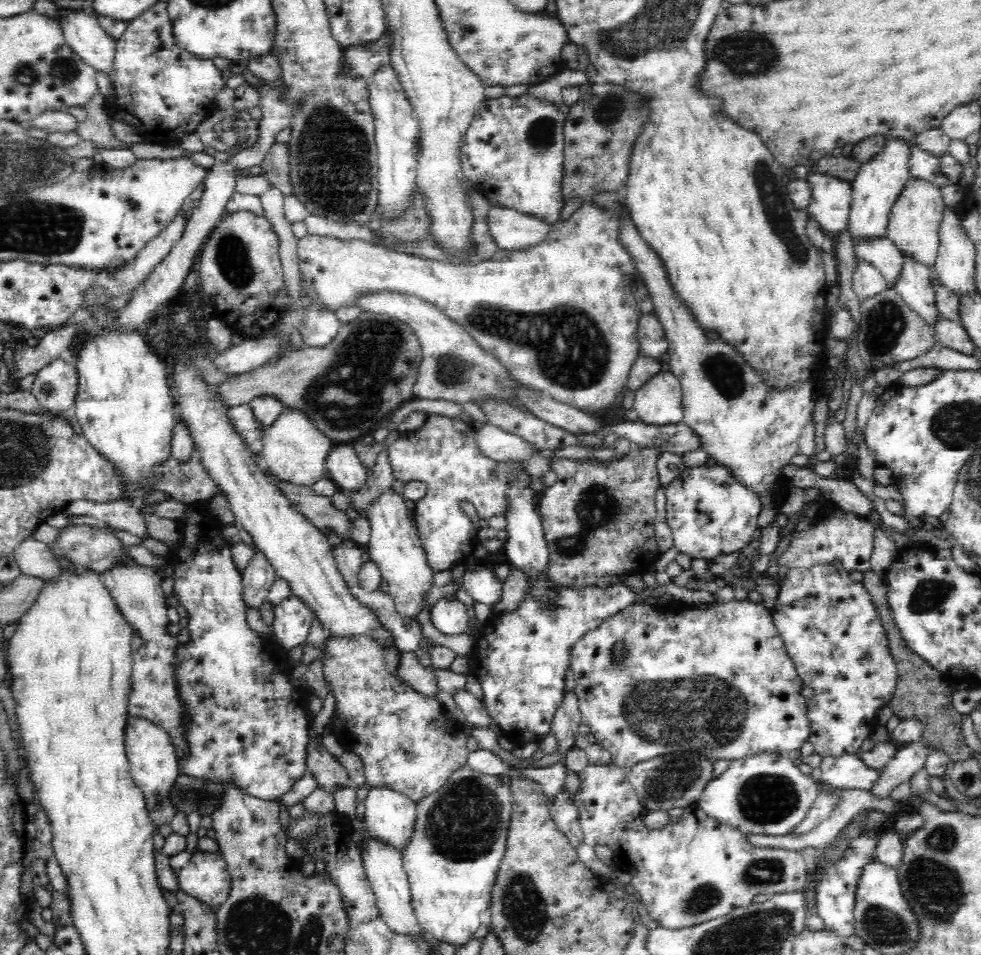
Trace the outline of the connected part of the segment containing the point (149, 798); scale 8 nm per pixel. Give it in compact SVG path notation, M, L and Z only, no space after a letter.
M131 714L126 716L124 750L130 765L130 774L136 786L144 793L147 812L156 826L170 823L170 819L176 814L176 809L167 804L168 792L172 784L181 777L178 774L175 748L170 742L166 731L147 718L131 716Z

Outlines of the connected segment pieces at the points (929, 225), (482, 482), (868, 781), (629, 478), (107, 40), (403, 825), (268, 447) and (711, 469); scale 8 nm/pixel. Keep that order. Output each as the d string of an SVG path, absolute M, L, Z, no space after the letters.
M909 178L892 207L887 226L887 237L904 258L912 257L928 268L934 266L940 246L939 226L946 206L937 186L922 179Z
M437 413L427 414L423 424L415 430L398 432L397 439L390 443L386 452L396 481L405 484L420 481L428 487L426 496L411 504L427 564L435 572L451 569L455 564L464 565L473 554L478 539L472 520L460 509L459 503L472 503L481 520L506 517L508 488L520 474L516 462L488 459L480 452L477 433L471 423Z
M856 754L842 756L822 756L821 782L835 789L870 790L878 771L866 767Z
M645 447L605 463L550 457L551 470L557 474L558 480L538 495L536 507L549 548L547 575L553 582L562 583L570 590L586 590L586 587L596 586L596 581L607 575L643 575L651 572L661 556L654 527L657 516L655 496L661 486L657 472L659 454L656 447Z
M82 12L62 13L60 20L65 42L86 65L110 76L116 58L116 41L99 25L94 16Z
M386 786L370 788L365 801L365 822L369 836L401 854L413 835L417 804Z
M286 408L272 423L270 428L264 430L263 461L265 467L276 481L293 486L306 486L312 488L318 480L328 477L325 466L327 455L331 452L334 442L314 426L314 422L306 417L302 410Z
M698 466L685 469L680 477L674 478L665 487L665 520L672 532L673 545L679 552L692 558L712 559L724 554L732 554L754 539L756 520L761 514L761 500L757 494L747 490L734 478L729 468L722 466Z

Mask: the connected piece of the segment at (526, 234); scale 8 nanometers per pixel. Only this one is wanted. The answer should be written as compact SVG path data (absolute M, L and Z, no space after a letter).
M494 205L487 211L487 226L498 249L528 250L545 241L555 222L539 220L510 207Z

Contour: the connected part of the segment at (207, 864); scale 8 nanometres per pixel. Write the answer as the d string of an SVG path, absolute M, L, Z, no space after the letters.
M194 852L177 875L180 890L203 904L219 907L228 898L231 876L220 852Z

